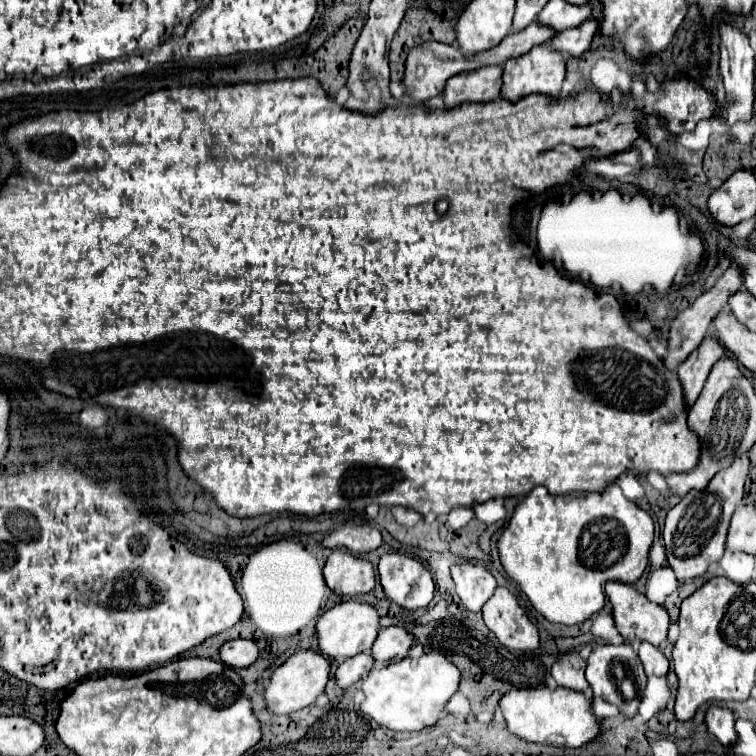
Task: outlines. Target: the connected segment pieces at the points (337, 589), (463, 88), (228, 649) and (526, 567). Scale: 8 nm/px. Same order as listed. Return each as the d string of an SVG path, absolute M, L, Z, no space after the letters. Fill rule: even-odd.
M333 550L323 568L327 586L337 596L361 596L375 588L375 572L369 560L357 558L351 552Z
M485 66L451 76L443 90L445 108L449 110L463 102L491 102L493 98L499 98L501 74L501 66Z
M243 638L229 640L219 650L221 662L227 664L229 668L235 668L235 670L251 666L257 660L257 654L259 654L257 644L251 640L243 640Z
M611 484L611 488L605 488L603 492L571 492L565 496L553 496L543 486L537 486L515 506L507 528L497 538L497 550L505 572L521 586L533 608L541 612L549 622L559 622L567 626L581 624L603 608L603 586L609 580L625 584L637 582L647 568L651 544L653 518L635 502L625 498L617 484ZM595 520L603 520L603 532L597 532L595 542L589 542L583 554L579 546L583 528Z

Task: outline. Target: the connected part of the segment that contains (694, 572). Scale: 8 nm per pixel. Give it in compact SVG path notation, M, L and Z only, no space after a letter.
M749 454L735 458L735 462L721 470L705 490L689 492L681 498L677 506L673 506L665 520L663 540L667 548L669 564L677 576L677 580L695 580L703 576L711 562L717 562L725 550L725 536L729 528L729 520L735 512L735 506L743 498L743 486L749 472Z

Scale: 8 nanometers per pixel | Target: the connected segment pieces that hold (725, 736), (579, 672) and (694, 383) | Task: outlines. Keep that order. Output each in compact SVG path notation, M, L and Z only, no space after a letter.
M711 706L707 710L705 716L705 724L709 728L711 734L717 736L717 740L729 748L735 744L737 740L737 732L735 732L735 716L729 708L721 708L721 706Z
M569 652L553 664L551 674L557 686L561 688L569 688L575 692L587 692L589 684L585 678L585 668L587 668L585 660L577 652Z
M707 336L703 344L677 368L679 382L683 386L683 398L685 406L691 408L701 394L705 380L713 368L713 364L723 356L723 346L715 336Z

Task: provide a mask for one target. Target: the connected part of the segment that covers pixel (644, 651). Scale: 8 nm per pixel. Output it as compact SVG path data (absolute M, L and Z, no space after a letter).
M641 642L641 646L639 646L639 660L643 662L643 668L645 668L647 676L665 676L667 670L669 670L669 660L653 644Z

